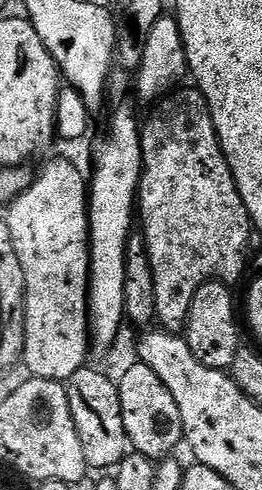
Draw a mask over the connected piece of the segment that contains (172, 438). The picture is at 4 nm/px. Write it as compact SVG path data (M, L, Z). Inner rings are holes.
M132 362L119 380L119 419L122 435L127 437L128 445L141 455L159 462L170 457L178 444L184 443L181 410L177 410L177 401L169 394L169 386L153 374L149 366Z

